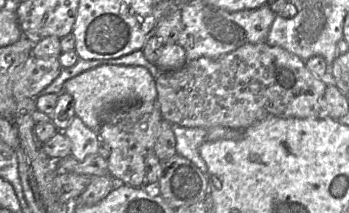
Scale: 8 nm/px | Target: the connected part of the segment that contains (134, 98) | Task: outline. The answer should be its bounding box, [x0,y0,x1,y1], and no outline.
[62,65,157,132]

